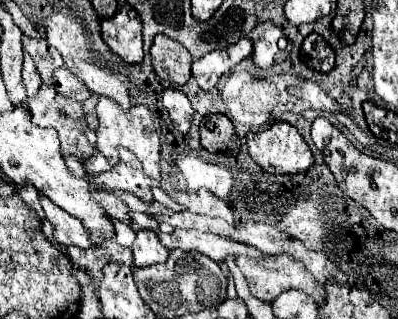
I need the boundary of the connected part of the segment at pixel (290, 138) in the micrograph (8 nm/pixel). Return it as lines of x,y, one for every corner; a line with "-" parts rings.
275,122
267,130
249,132
245,138
251,158
269,174
295,174
313,164
303,136
287,122

